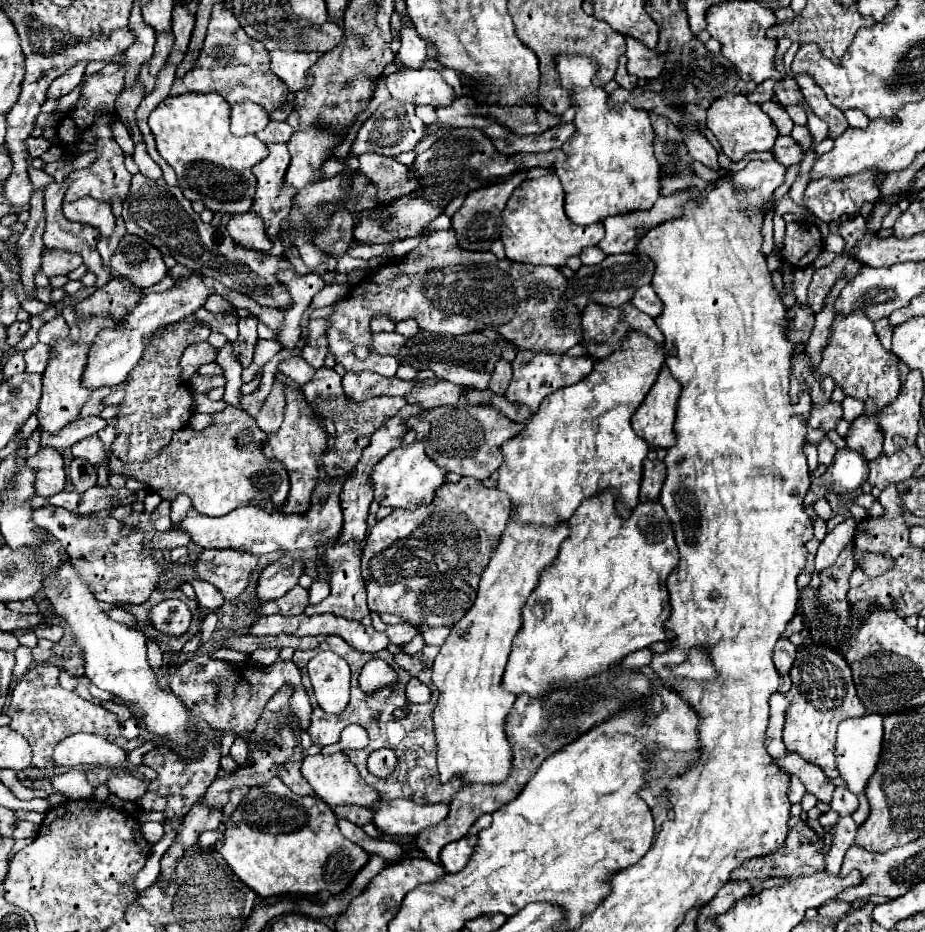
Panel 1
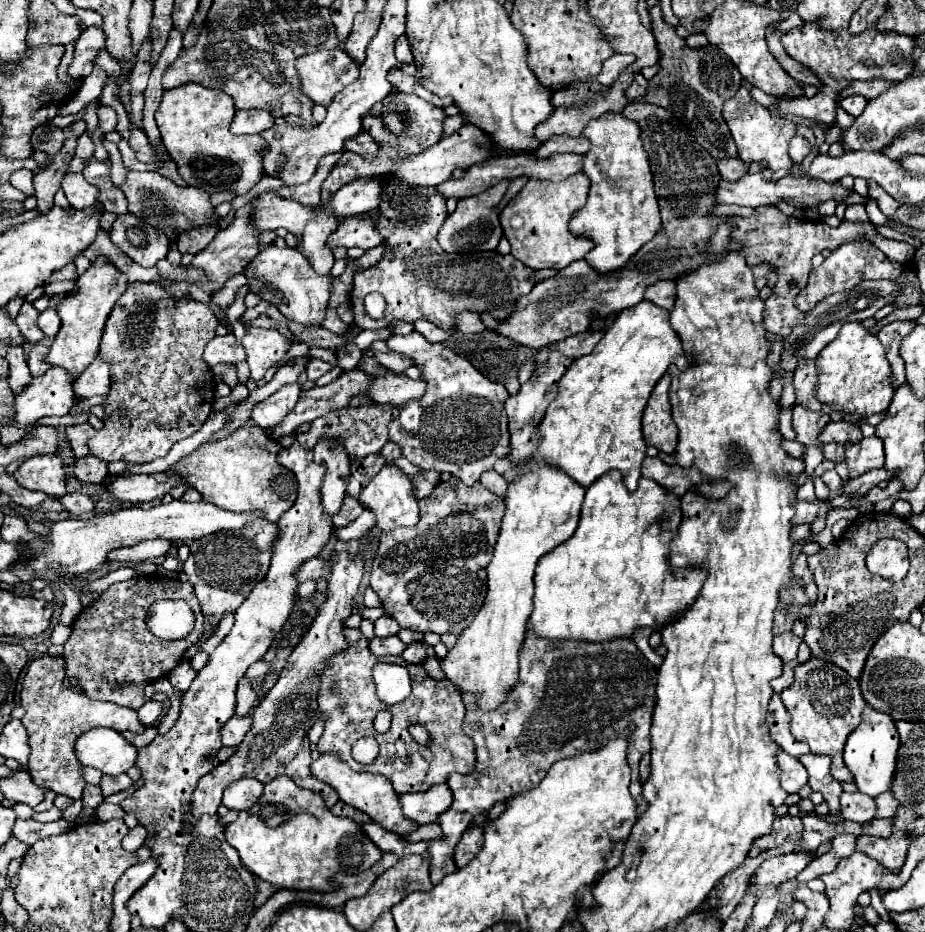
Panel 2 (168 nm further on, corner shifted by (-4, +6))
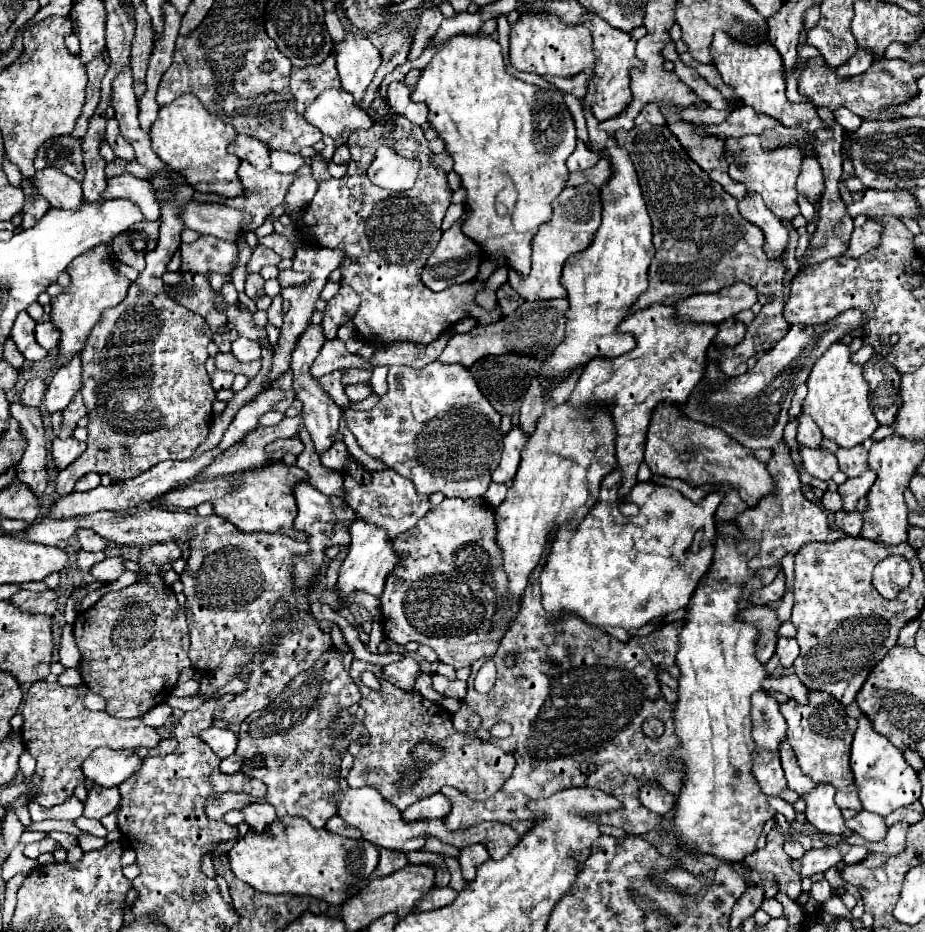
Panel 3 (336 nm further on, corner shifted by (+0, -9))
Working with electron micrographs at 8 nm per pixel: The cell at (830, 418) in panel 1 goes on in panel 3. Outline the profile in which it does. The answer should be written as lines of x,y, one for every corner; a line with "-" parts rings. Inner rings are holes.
854,446
850,450
840,448
836,452
836,458
840,462
840,470
848,478
860,476
860,472
866,472
868,470
868,450
864,446

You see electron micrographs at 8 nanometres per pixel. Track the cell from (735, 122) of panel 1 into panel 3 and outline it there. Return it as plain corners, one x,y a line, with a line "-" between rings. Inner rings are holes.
742,136
742,138
728,138
726,140
726,160
728,160
728,174
732,180
742,182
748,192
760,194
766,206
780,218
780,220
794,220
800,214
798,208
798,192
796,192
796,178
800,174
802,154
796,146
778,148
774,152
764,152
760,144
760,136

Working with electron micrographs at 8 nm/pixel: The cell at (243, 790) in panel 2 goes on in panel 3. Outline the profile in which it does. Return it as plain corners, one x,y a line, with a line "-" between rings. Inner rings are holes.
262,802
246,806
242,812
244,812
244,816
246,816
244,822
246,822
252,830
258,830
258,832
264,832
264,830
272,824
272,820
278,818
274,806
262,804

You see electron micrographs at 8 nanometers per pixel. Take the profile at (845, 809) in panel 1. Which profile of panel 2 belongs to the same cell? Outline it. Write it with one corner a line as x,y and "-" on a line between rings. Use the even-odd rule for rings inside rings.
856,791
856,793
842,793
840,797
840,815
842,819
850,821
872,821
876,813
876,803
872,797

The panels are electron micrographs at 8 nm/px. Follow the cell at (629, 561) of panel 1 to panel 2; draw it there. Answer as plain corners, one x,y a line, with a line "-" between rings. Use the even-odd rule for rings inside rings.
608,471
586,489
586,499
580,513
580,523
574,535
546,553
534,575
534,609
528,627
536,637
546,639
552,647
564,641
604,643
614,639
632,639
638,629
662,629
676,615
690,609
696,601
702,583
702,569
672,569
668,561
670,543
680,525
680,499
652,479
640,479
636,491
628,491
620,473

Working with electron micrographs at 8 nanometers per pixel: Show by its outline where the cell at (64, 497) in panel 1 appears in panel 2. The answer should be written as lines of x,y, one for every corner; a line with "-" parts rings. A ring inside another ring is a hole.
66,493
64,497
60,497
60,503
66,507
66,511
74,513
74,515
88,515
94,511
94,503
88,495
84,493

